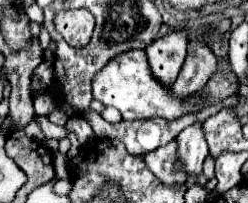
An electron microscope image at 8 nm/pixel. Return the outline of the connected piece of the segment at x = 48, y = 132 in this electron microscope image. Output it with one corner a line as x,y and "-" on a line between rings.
36,117
36,119
40,121
40,127
42,127
42,133
46,135
46,139
64,139
68,135
66,127
50,123
48,117

